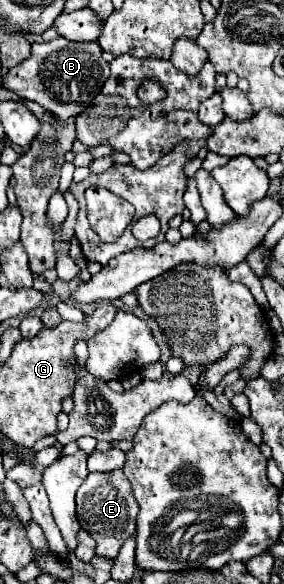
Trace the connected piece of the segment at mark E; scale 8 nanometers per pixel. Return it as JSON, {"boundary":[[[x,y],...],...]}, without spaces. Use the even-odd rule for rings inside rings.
{"boundary":[[[122,470],[88,474],[88,478],[76,492],[76,516],[80,526],[96,540],[96,556],[116,558],[126,536],[134,534],[136,530],[136,514],[138,504],[130,492],[130,482],[126,480]]]}

